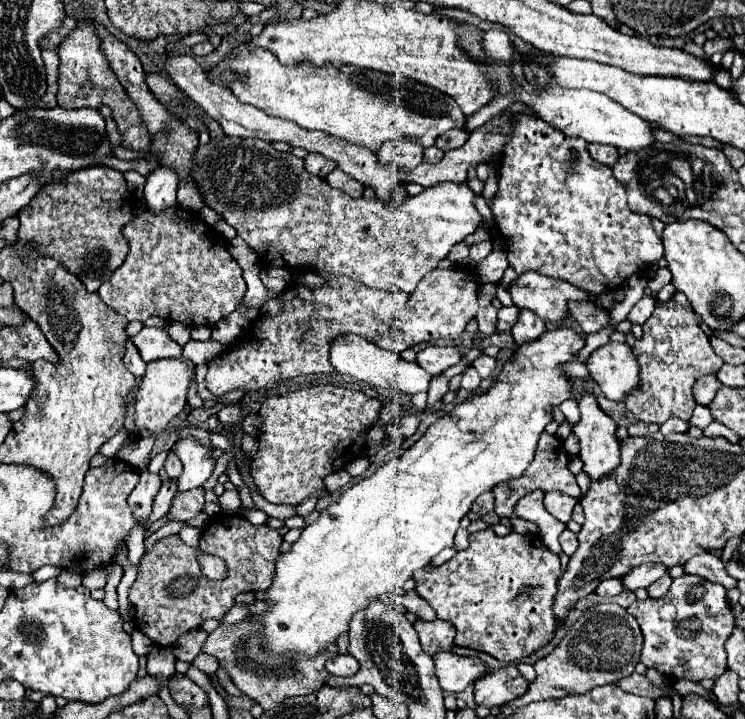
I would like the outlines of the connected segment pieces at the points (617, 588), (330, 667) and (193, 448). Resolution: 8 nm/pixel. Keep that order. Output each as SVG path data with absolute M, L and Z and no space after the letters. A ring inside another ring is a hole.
M605 579L605 581L601 581L599 583L599 587L597 587L597 595L599 597L615 597L615 595L619 595L623 591L623 583L621 583L621 579Z
M337 655L331 661L327 661L325 669L331 675L339 675L339 677L351 677L359 671L359 661L351 655Z
M189 437L177 441L173 451L183 463L183 473L177 479L177 493L197 489L211 477L216 460L211 456L210 448L203 447L199 441Z

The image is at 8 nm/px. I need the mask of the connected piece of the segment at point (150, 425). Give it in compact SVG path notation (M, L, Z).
M179 357L179 359L159 359L147 365L147 373L141 381L141 387L135 397L135 425L141 435L155 435L167 427L167 423L183 411L187 405L187 391L195 373L195 363Z

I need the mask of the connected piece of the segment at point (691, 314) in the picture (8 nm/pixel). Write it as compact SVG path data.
M675 291L667 303L657 303L653 315L643 325L643 335L633 345L639 363L639 389L627 395L625 407L645 423L665 423L669 417L691 419L695 409L693 385L697 377L717 373L723 359L709 345L709 337L699 327L699 315L691 309L687 297Z

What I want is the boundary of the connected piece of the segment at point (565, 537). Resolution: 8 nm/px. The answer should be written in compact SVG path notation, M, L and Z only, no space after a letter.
M565 529L565 531L559 535L559 543L561 543L561 547L563 547L563 553L571 557L571 555L575 553L575 549L577 549L577 535L575 535L573 531Z

